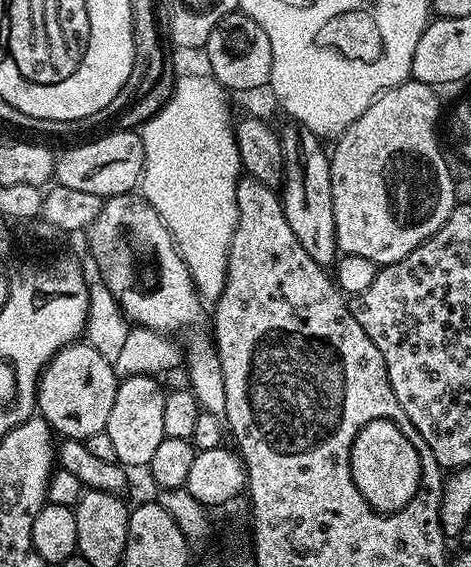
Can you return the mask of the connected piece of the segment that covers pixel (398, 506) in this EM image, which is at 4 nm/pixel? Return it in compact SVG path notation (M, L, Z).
M386 418L369 421L357 433L350 449L350 471L353 483L365 502L375 513L382 514L392 514L406 507L418 491L422 475L416 448L396 424Z

